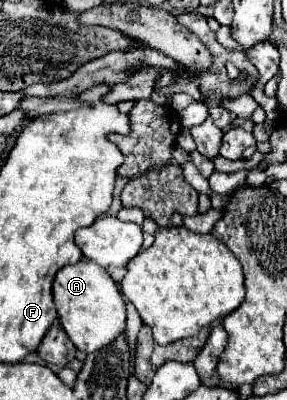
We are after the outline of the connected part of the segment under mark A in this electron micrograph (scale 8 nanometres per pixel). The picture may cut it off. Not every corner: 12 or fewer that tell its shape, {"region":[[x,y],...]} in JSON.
{"region":[[82,258],[58,270],[58,320],[82,352],[126,328],[112,276]]}

